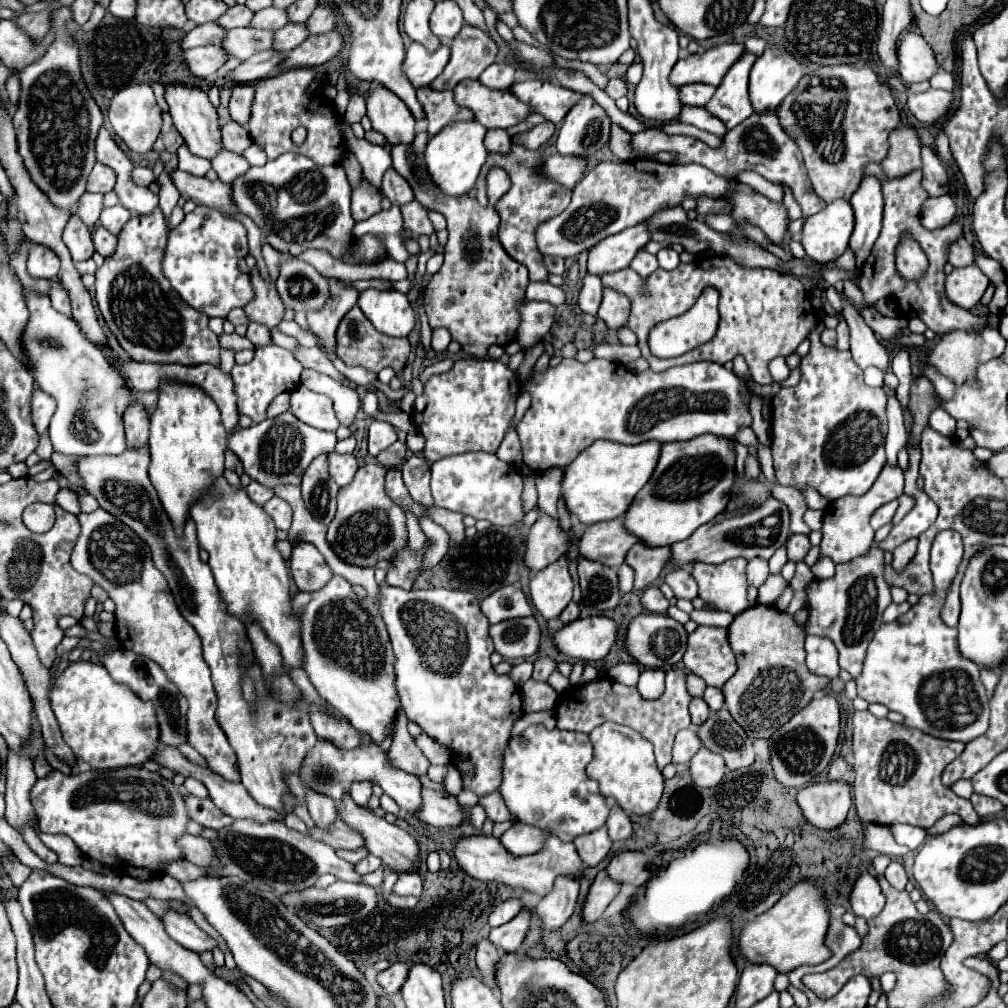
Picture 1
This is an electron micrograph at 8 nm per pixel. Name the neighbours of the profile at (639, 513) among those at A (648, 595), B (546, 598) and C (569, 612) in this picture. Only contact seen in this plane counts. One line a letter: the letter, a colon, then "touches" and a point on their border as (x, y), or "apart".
A: apart
B: apart
C: apart

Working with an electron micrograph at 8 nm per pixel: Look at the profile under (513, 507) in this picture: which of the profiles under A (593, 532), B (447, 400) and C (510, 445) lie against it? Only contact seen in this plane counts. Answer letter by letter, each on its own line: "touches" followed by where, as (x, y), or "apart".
A: apart
B: touches (463, 453)
C: touches (506, 461)

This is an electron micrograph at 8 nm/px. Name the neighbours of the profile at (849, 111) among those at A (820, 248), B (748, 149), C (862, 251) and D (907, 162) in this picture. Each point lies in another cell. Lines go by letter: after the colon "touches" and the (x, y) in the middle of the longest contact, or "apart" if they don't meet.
A: touches (838, 198)
B: touches (801, 157)
C: touches (856, 188)
D: touches (888, 141)

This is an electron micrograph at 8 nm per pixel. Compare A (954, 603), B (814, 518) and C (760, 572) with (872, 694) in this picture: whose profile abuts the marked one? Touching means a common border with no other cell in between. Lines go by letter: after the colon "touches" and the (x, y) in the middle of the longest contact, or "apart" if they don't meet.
A: touches (945, 602)
B: apart
C: apart

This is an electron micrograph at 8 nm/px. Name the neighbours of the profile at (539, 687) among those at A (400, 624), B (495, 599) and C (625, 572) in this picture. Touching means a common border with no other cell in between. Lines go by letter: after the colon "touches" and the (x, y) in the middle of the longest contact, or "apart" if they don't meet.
A: touches (521, 700)
B: apart
C: apart

